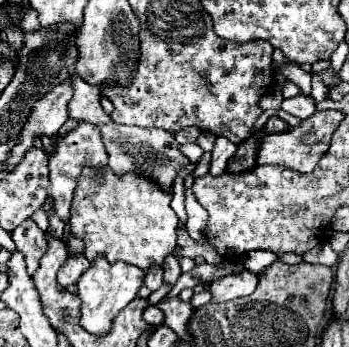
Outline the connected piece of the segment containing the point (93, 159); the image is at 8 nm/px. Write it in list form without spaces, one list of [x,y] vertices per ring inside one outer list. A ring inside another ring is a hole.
[[[79,121],[79,127],[75,131],[71,131],[69,135],[57,139],[57,147],[55,147],[55,153],[51,155],[49,159],[49,195],[53,197],[53,203],[55,203],[55,213],[67,221],[69,219],[69,207],[71,207],[71,195],[75,191],[75,169],[79,167],[85,167],[85,165],[91,165],[91,167],[97,167],[101,169],[103,165],[107,165],[107,151],[103,147],[103,141],[101,141],[101,133],[99,133],[99,127],[91,125],[91,123],[85,123],[85,121]]]

